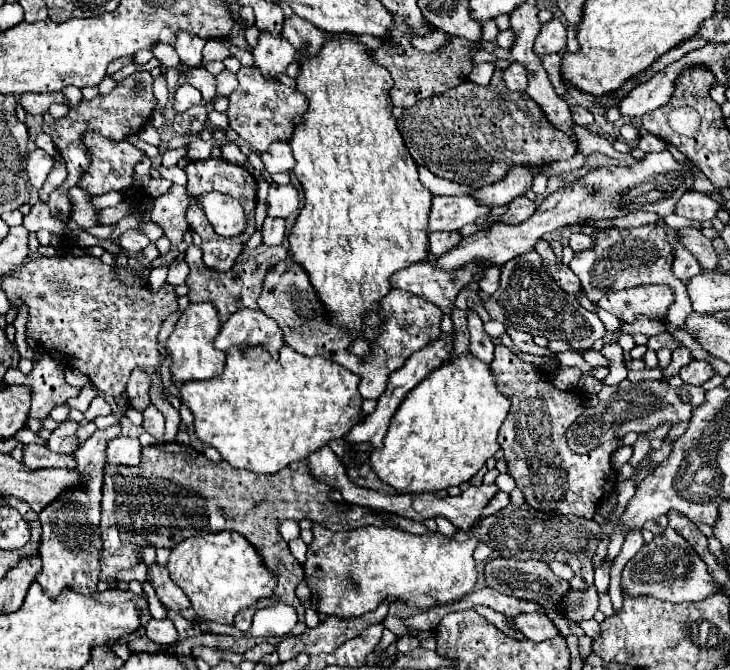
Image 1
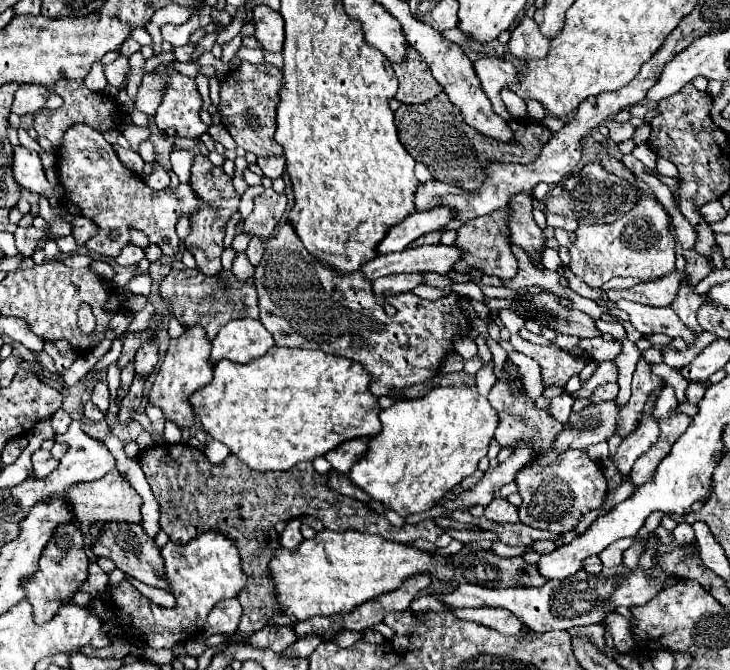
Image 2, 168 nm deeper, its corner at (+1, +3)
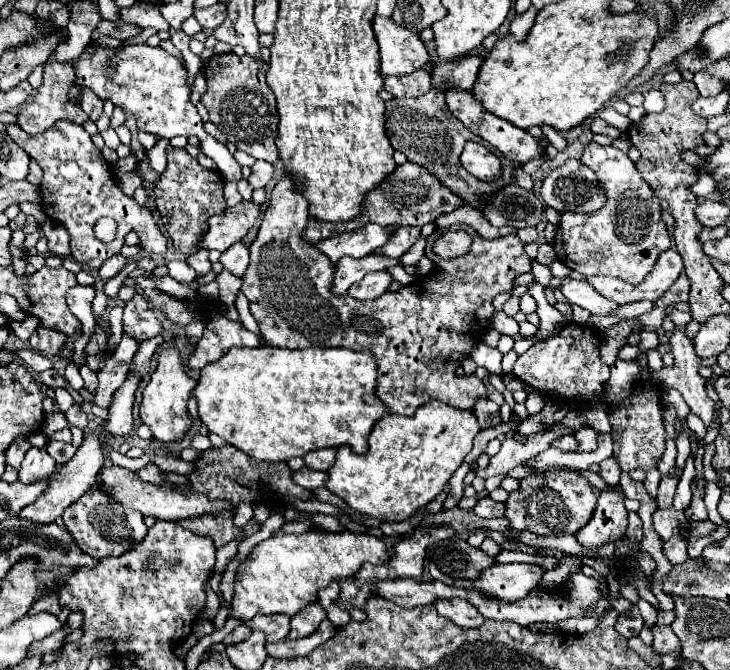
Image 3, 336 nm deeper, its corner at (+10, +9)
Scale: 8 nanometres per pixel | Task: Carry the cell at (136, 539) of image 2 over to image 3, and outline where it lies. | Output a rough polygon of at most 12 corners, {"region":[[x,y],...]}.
{"region":[[90,489],[62,519],[96,559],[124,555],[148,527],[138,511]]}

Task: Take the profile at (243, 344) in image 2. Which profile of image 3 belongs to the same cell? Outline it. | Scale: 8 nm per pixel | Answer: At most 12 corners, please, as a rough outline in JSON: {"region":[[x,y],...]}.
{"region":[[214,317],[190,357],[192,369],[230,347],[260,347],[240,321]]}

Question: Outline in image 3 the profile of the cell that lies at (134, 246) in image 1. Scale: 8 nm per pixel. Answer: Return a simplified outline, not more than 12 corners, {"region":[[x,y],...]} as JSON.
{"region":[[118,255],[100,267],[102,279],[114,277],[124,265],[126,257]]}

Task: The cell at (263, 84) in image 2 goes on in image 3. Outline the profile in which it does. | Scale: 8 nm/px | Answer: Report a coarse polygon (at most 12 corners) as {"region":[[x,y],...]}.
{"region":[[214,55],[202,105],[236,149],[278,161],[268,63]]}

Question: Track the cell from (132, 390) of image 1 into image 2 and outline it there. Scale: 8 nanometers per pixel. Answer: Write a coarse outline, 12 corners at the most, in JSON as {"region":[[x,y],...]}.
{"region":[[145,341],[135,355],[135,371],[149,375],[159,359],[157,343]]}

